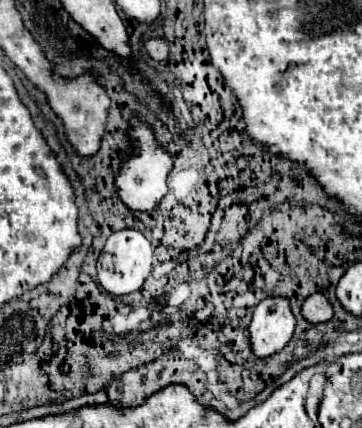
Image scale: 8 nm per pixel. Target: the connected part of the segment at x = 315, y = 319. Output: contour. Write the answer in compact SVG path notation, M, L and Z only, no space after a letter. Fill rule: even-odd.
M322 292L310 294L302 304L302 316L312 324L328 322L332 318L332 314L334 314L332 312L332 304L326 298L326 294L322 294Z

